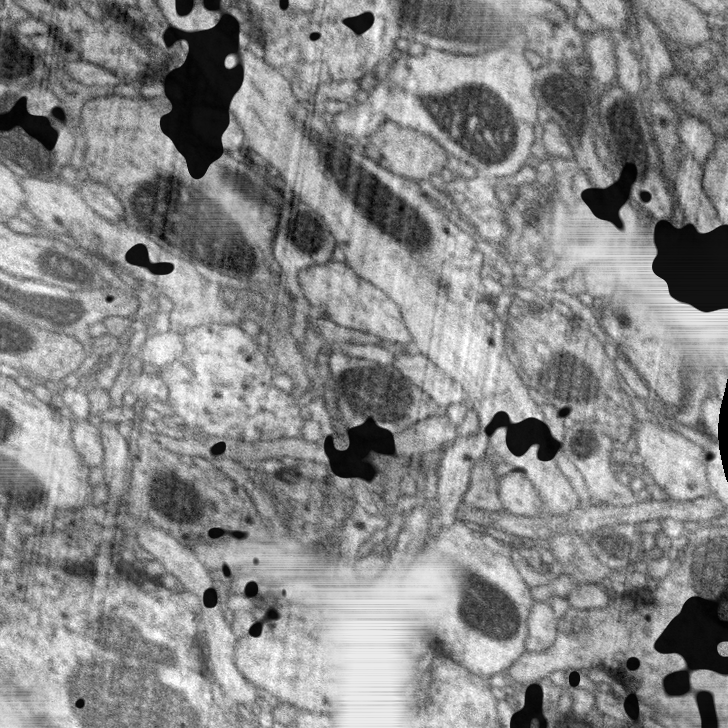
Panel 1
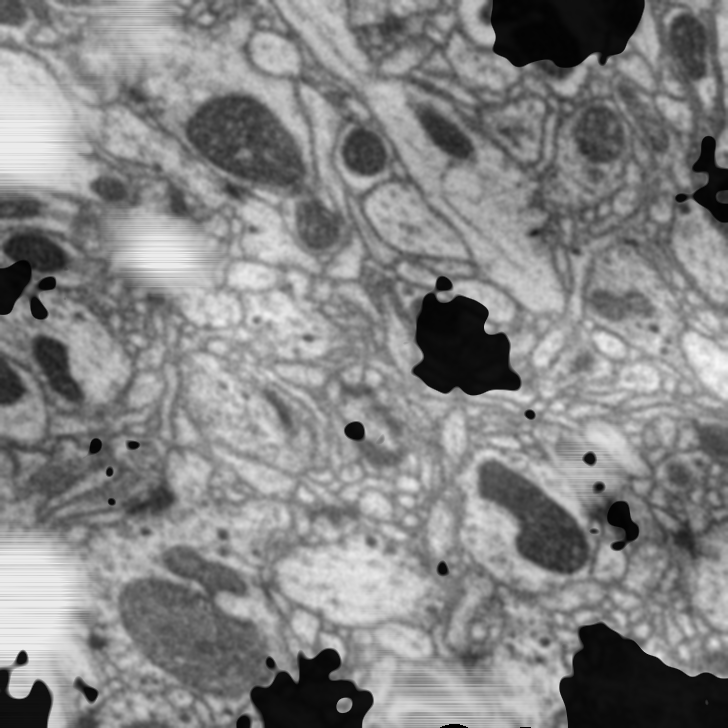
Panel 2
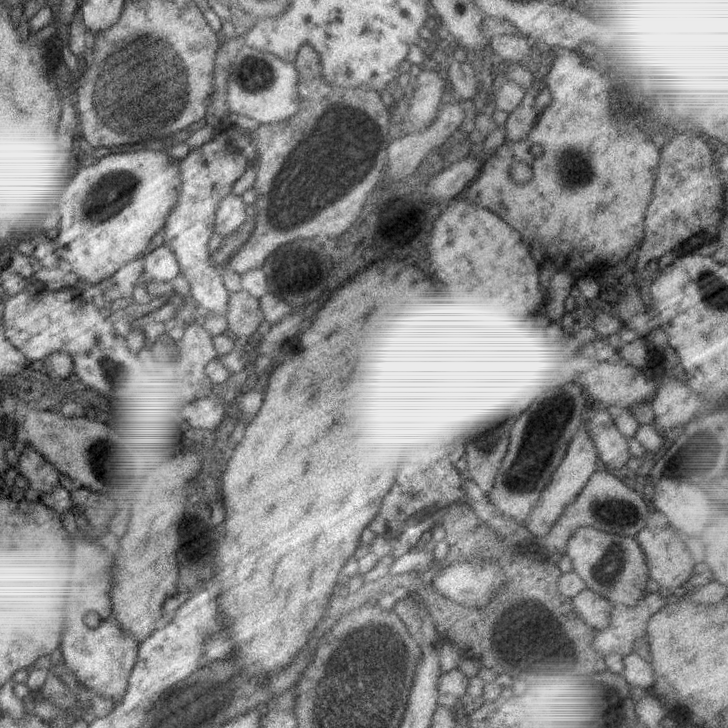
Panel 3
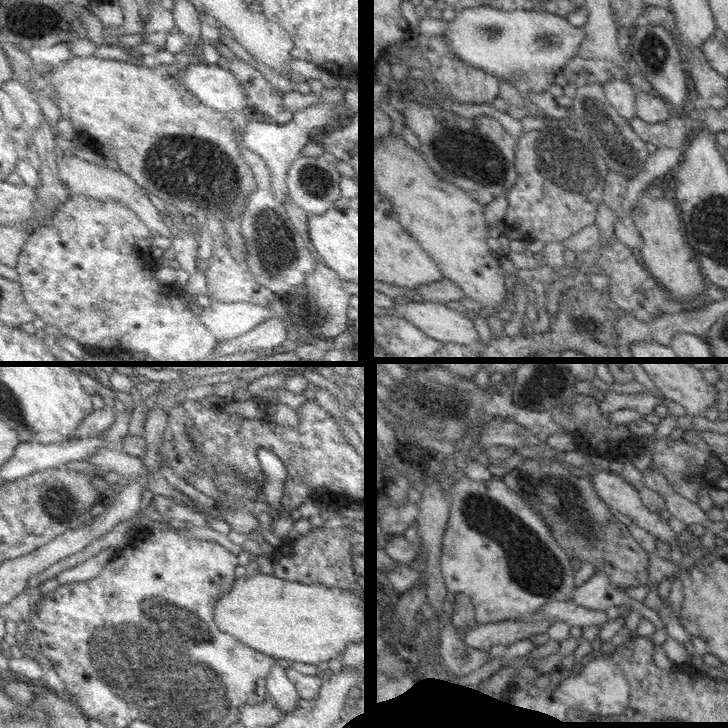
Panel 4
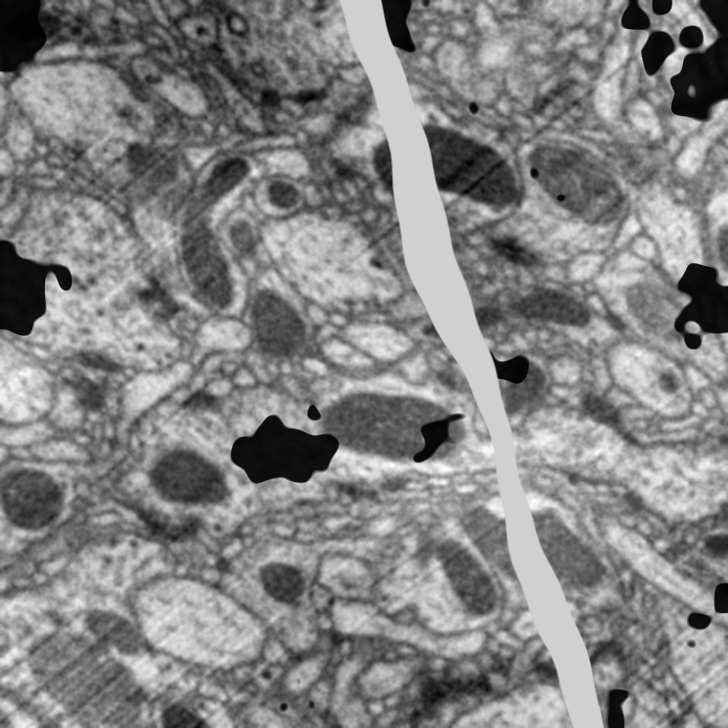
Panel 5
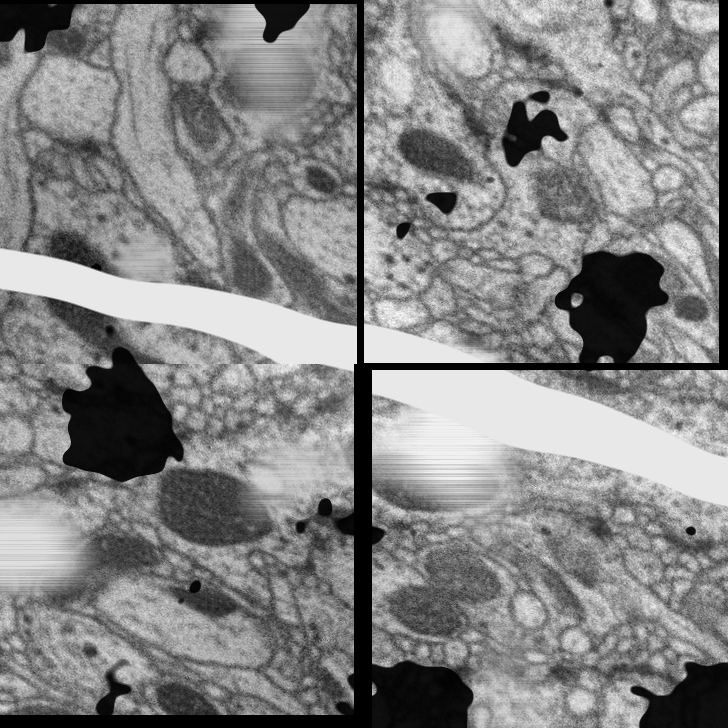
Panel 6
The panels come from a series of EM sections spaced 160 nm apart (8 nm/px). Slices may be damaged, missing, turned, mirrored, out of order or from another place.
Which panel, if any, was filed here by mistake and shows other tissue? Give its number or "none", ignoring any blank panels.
3

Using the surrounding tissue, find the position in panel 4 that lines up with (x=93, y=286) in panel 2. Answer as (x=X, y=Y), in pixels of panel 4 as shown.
(x=53, y=327)

